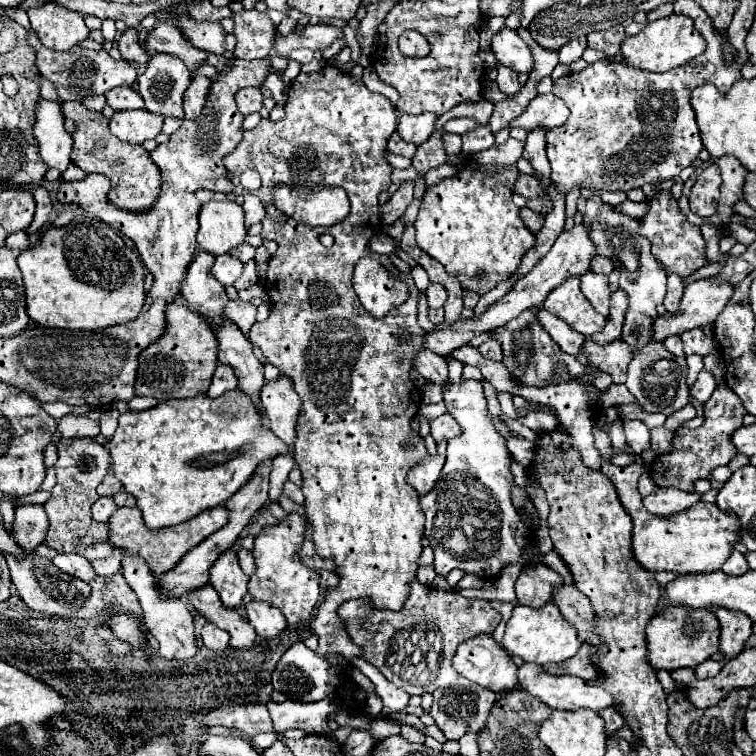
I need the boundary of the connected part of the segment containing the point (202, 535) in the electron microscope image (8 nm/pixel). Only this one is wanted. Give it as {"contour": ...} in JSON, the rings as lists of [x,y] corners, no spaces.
{"contour":[[[217,505],[217,507],[205,509],[195,519],[189,519],[187,523],[181,523],[179,527],[165,527],[163,531],[147,531],[137,507],[133,507],[133,509],[119,507],[109,519],[109,543],[115,549],[121,549],[125,553],[145,559],[145,563],[151,567],[151,571],[155,575],[161,575],[161,573],[169,571],[189,549],[199,545],[211,533],[219,531],[225,523],[227,523],[227,509],[223,505]]]}

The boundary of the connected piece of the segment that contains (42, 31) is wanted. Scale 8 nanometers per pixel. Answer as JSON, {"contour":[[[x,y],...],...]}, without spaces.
{"contour":[[[55,3],[27,9],[27,15],[33,31],[39,35],[39,41],[57,51],[67,51],[89,35],[89,29],[79,13],[67,11]]]}

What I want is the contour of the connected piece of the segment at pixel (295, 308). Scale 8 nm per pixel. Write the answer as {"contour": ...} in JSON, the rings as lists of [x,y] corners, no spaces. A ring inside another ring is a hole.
{"contour":[[[327,65],[323,71],[319,73],[301,73],[291,85],[289,85],[289,93],[287,93],[287,103],[285,103],[285,119],[279,121],[279,123],[271,123],[269,119],[261,119],[261,123],[251,129],[251,131],[245,131],[243,133],[243,139],[241,143],[223,159],[227,171],[235,171],[237,175],[241,175],[243,171],[247,169],[253,169],[259,173],[261,177],[261,187],[255,191],[263,203],[265,203],[265,209],[267,209],[267,215],[263,219],[263,231],[261,231],[261,237],[263,239],[273,239],[279,249],[277,253],[271,257],[269,261],[269,269],[267,269],[267,293],[271,297],[271,313],[269,317],[263,321],[263,323],[255,323],[255,327],[251,327],[249,331],[249,341],[253,345],[257,345],[263,353],[263,357],[267,359],[267,363],[275,365],[281,375],[289,377],[291,383],[293,383],[293,389],[297,391],[297,395],[301,397],[303,401],[303,407],[301,407],[301,415],[299,415],[299,423],[297,423],[297,441],[295,441],[295,447],[293,447],[293,457],[295,457],[295,463],[301,467],[301,473],[303,473],[303,495],[305,495],[305,511],[307,511],[307,519],[311,521],[311,537],[313,537],[313,543],[315,543],[315,549],[319,551],[319,557],[325,557],[325,559],[333,559],[335,565],[337,565],[337,575],[341,579],[341,583],[335,587],[335,589],[329,589],[327,591],[327,597],[325,601],[319,605],[317,609],[317,615],[311,623],[311,633],[315,633],[319,637],[319,649],[317,653],[319,655],[327,655],[327,653],[341,653],[345,655],[345,659],[351,659],[355,655],[361,655],[359,653],[359,647],[355,643],[351,643],[347,631],[345,629],[345,623],[339,619],[337,615],[337,609],[343,601],[349,601],[349,599],[355,599],[355,597],[371,597],[371,603],[379,609],[391,609],[391,611],[399,611],[407,599],[407,591],[409,591],[409,581],[415,577],[415,571],[417,571],[417,557],[421,555],[421,539],[423,539],[423,531],[425,531],[425,515],[423,515],[423,509],[419,505],[419,493],[407,485],[405,477],[407,477],[407,471],[423,457],[427,455],[427,449],[425,449],[425,441],[421,437],[417,437],[411,429],[411,419],[417,415],[419,411],[419,405],[421,405],[421,393],[419,393],[419,387],[409,379],[409,369],[411,369],[411,363],[415,361],[417,353],[423,349],[423,329],[417,325],[417,299],[419,299],[419,289],[417,289],[413,277],[411,275],[403,275],[402,273],[387,265],[383,262],[383,265],[387,267],[390,273],[397,277],[409,287],[411,287],[411,297],[405,305],[401,305],[401,313],[387,313],[385,317],[381,319],[375,319],[371,313],[367,313],[361,305],[361,301],[357,299],[355,291],[353,291],[353,285],[351,285],[351,279],[353,279],[353,267],[355,263],[365,257],[365,255],[371,255],[371,247],[369,247],[369,241],[371,237],[379,235],[381,233],[381,217],[379,217],[379,203],[377,203],[377,197],[379,193],[387,191],[387,187],[391,185],[391,171],[393,167],[389,165],[387,161],[387,141],[389,137],[393,135],[393,131],[397,129],[399,121],[397,121],[397,113],[395,113],[395,107],[391,105],[391,101],[379,93],[371,93],[365,83],[355,83],[351,79],[349,73],[343,73],[341,69],[337,67],[331,67]],[[277,183],[287,183],[289,187],[325,187],[325,185],[337,185],[337,187],[343,187],[347,191],[347,197],[351,201],[351,209],[349,209],[349,215],[347,219],[343,219],[341,223],[335,223],[331,227],[309,227],[309,225],[303,225],[303,223],[295,223],[295,219],[291,219],[289,215],[285,215],[283,211],[279,211],[275,207],[275,199],[273,199],[273,189]],[[323,233],[329,233],[335,237],[335,243],[333,247],[323,247],[319,243],[319,235]],[[375,419],[375,429],[367,429],[371,425],[371,421]],[[403,439],[413,439],[415,441],[415,449],[413,451],[405,451],[401,447],[401,441]]]}

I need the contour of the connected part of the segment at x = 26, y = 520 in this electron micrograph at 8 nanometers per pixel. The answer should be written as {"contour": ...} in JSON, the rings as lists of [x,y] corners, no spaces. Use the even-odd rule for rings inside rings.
{"contour":[[[19,505],[15,507],[13,537],[23,551],[35,551],[49,531],[49,521],[43,505]]]}

